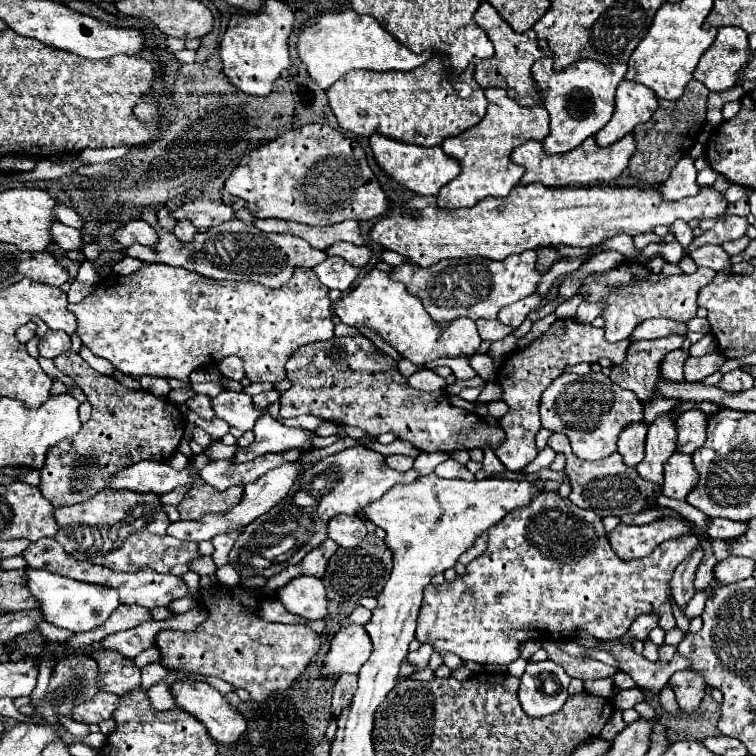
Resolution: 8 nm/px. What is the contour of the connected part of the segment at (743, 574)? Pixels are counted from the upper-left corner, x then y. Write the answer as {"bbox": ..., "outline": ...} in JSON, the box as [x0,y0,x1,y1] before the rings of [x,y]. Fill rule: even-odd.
{"bbox":[715,556,755,584],"outline":[[[729,556],[727,560],[723,560],[715,566],[715,578],[721,584],[733,584],[733,582],[751,578],[753,572],[755,572],[755,562],[751,562],[751,558],[743,558],[743,556]]]}

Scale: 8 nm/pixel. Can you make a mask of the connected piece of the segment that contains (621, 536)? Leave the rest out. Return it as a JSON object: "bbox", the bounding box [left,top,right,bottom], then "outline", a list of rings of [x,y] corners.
{"bbox":[609,518,693,560],"outline":[[[659,518],[645,526],[627,526],[619,524],[611,534],[609,542],[613,552],[621,560],[635,560],[651,554],[655,546],[663,544],[665,540],[681,538],[683,534],[689,534],[693,526],[685,518]]]}

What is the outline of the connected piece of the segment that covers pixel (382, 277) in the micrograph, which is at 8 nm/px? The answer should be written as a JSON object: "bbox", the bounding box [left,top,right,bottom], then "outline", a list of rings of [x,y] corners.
{"bbox":[335,268,481,366],"outline":[[[373,268],[353,290],[345,292],[335,304],[335,314],[347,326],[367,326],[375,330],[383,342],[393,346],[401,358],[423,366],[439,358],[471,358],[481,344],[481,336],[471,318],[455,318],[447,326],[439,326],[423,308],[419,298],[409,294],[403,282],[391,280],[383,270]]]}

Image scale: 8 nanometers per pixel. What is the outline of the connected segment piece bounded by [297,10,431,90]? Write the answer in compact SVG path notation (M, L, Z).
M355 10L345 12L333 12L323 14L317 24L303 30L297 42L299 58L305 62L309 76L327 90L335 80L339 80L343 74L355 68L365 70L413 70L421 64L425 64L431 58L431 52L425 50L423 54L415 54L407 50L401 42L397 42L373 16L359 16Z

